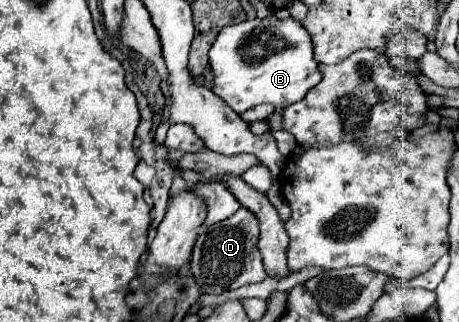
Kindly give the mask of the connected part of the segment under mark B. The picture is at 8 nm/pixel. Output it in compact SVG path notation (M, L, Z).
M259 18L225 26L209 50L209 64L215 74L213 92L221 96L235 112L245 112L265 102L277 108L287 108L289 104L299 102L307 94L307 90L321 80L321 74L317 70L317 60L313 58L313 42L309 38L309 32L293 18L279 22L291 22L291 40L287 42L285 48L271 52L263 60L247 60L243 56L243 44L249 38L253 38L253 32L257 28L265 26Z

